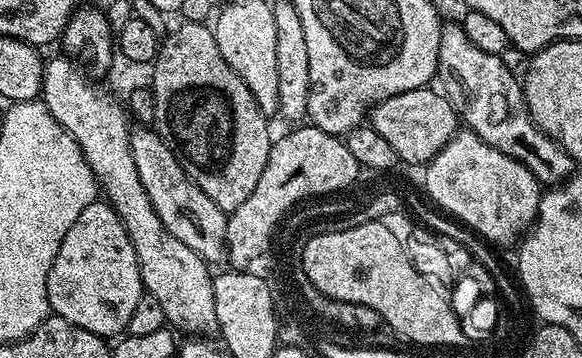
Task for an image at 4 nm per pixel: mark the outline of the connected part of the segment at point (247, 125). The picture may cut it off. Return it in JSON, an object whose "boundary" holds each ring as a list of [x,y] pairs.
{"boundary":[[[182,22],[179,25],[174,33],[171,31],[159,43],[158,54],[152,61],[154,77],[148,81],[148,87],[154,93],[156,106],[153,123],[178,155],[188,178],[229,214],[248,198],[248,194],[252,194],[252,190],[256,190],[256,182],[260,182],[260,174],[264,174],[264,166],[268,166],[272,143],[270,128],[266,125],[268,116],[260,110],[256,98],[252,98],[252,90],[244,86],[240,74],[224,62],[224,54],[220,54],[220,46],[216,46],[213,31],[206,24]]]}

